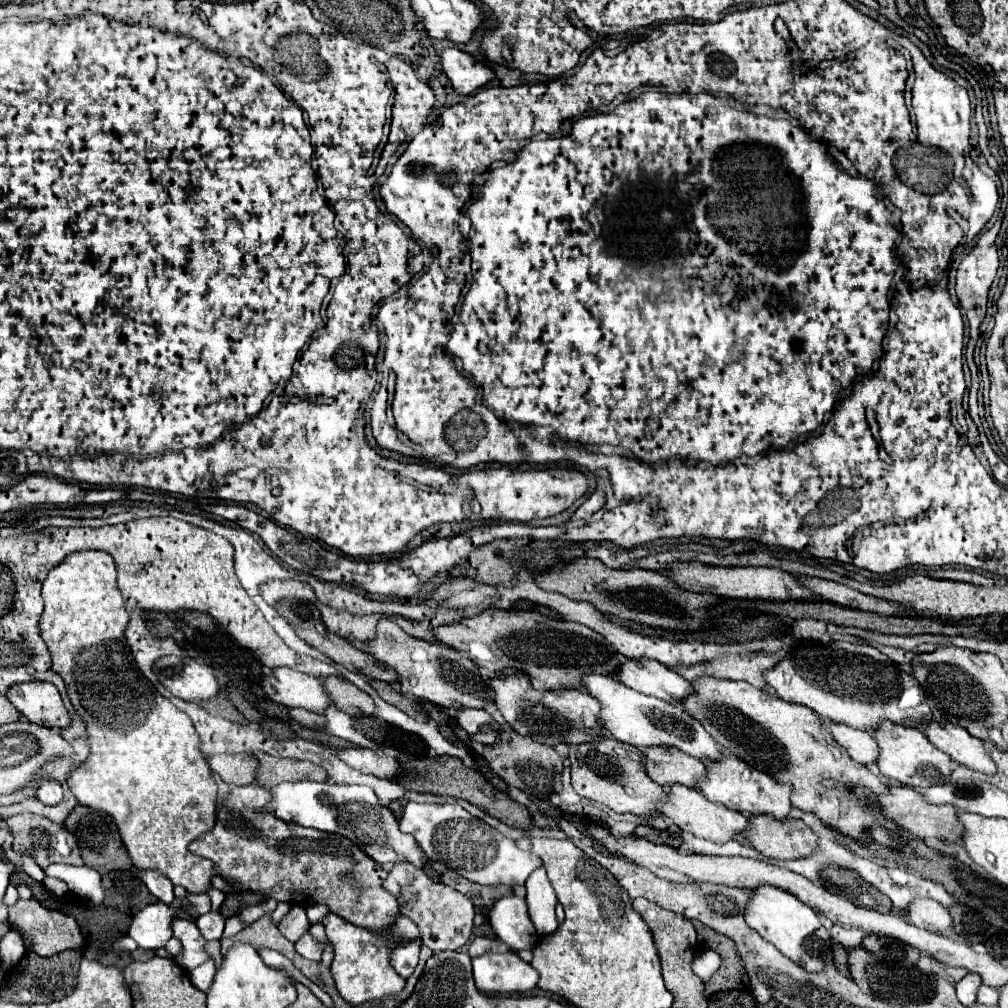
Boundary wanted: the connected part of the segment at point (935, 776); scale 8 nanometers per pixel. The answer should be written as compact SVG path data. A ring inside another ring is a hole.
M882 722L882 726L872 734L880 746L878 768L888 780L898 780L912 788L926 788L934 784L948 784L952 774L952 758L940 752L926 734L918 728L904 728L892 722Z

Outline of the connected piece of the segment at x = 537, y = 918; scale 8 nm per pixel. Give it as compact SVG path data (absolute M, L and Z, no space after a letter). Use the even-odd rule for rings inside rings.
M538 868L528 880L526 880L526 904L530 920L538 934L550 934L556 928L556 914L554 908L558 904L554 890L546 878L544 868Z

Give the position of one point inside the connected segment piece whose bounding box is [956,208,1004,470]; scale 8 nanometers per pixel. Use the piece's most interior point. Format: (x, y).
(977, 271)

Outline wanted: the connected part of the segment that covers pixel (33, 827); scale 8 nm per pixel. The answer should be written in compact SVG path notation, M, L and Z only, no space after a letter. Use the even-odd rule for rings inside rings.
M28 812L26 814L10 816L6 820L6 824L8 824L8 828L10 828L12 836L14 836L12 850L16 854L32 854L40 868L48 868L54 862L64 862L64 864L74 864L74 866L80 866L82 864L78 844L74 840L74 836L62 824L54 824L54 822L50 822L44 816L36 816L36 814L28 814ZM60 846L68 846L68 850L66 848L60 850Z

